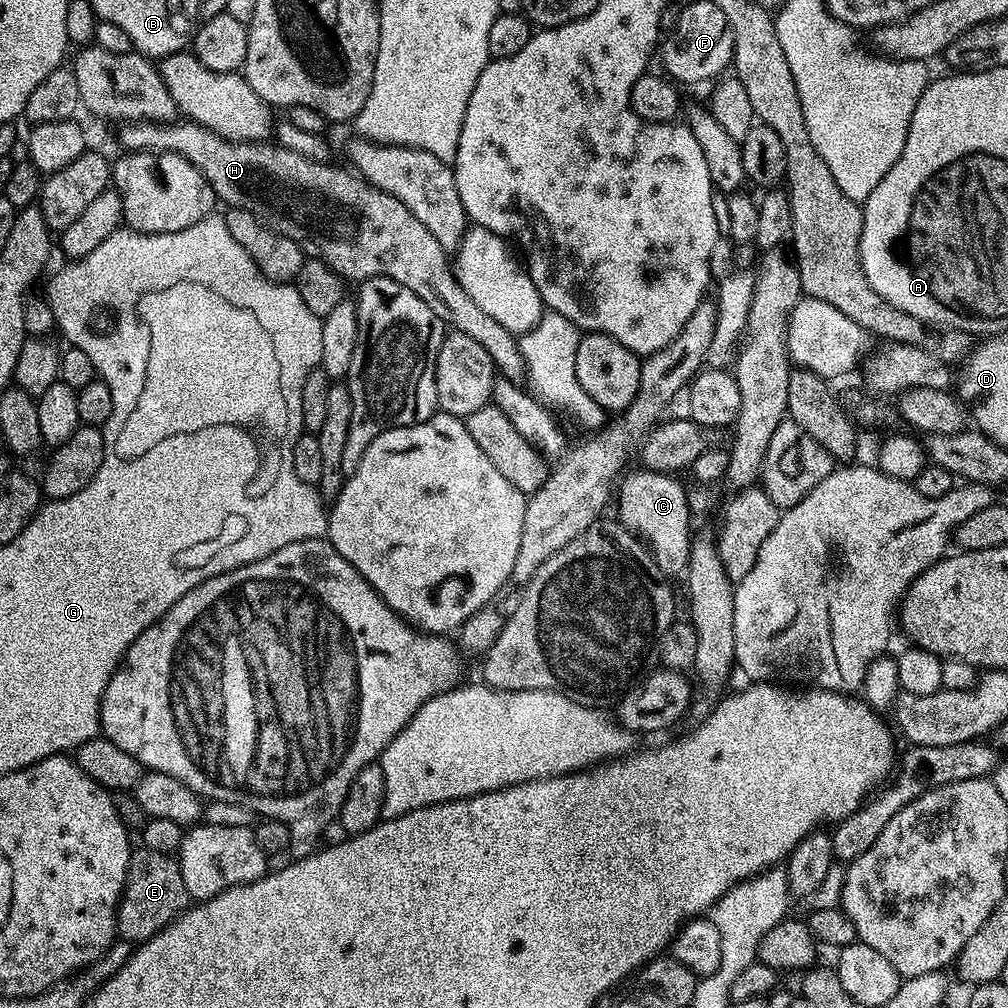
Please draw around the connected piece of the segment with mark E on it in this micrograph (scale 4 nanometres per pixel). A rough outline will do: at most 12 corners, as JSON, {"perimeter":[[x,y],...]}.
{"perimeter":[[137,847],[119,939],[154,938],[189,904],[179,859]]}

